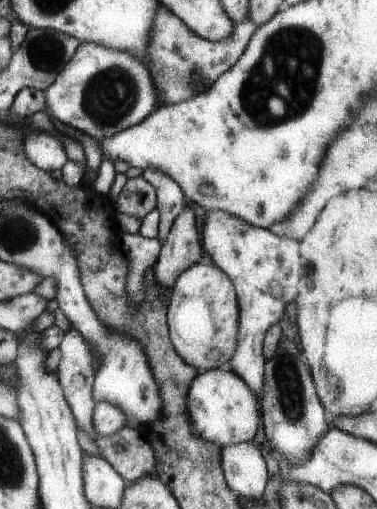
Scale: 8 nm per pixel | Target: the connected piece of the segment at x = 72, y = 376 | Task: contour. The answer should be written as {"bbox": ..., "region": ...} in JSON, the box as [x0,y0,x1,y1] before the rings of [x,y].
{"bbox":[57,328,153,480],"region":[[[73,328],[69,332],[65,332],[65,336],[61,338],[61,344],[57,346],[59,350],[59,372],[57,372],[57,382],[61,384],[61,392],[65,396],[65,404],[69,404],[69,410],[73,412],[73,416],[77,418],[77,422],[87,430],[87,434],[91,434],[97,442],[97,446],[101,448],[101,452],[105,454],[105,462],[111,464],[115,468],[115,472],[123,478],[123,480],[139,480],[145,476],[145,472],[151,472],[153,468],[153,454],[149,450],[149,444],[141,438],[141,434],[137,430],[129,430],[129,428],[121,428],[117,430],[117,434],[109,436],[109,438],[99,438],[93,434],[91,428],[91,412],[95,408],[95,404],[89,398],[91,392],[91,384],[95,378],[95,370],[91,368],[91,354],[83,342],[83,336],[77,334]]]}

